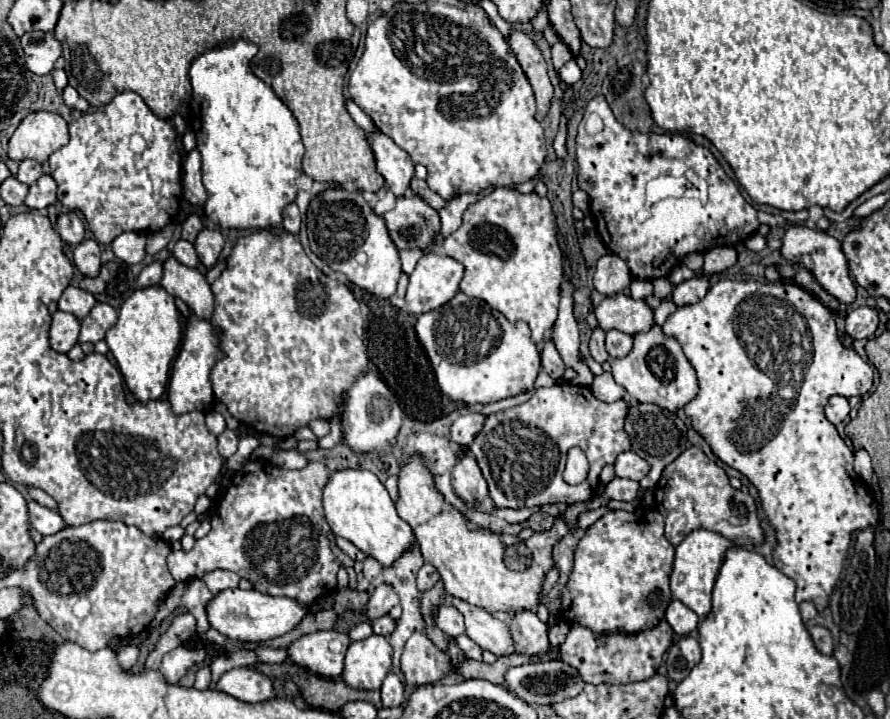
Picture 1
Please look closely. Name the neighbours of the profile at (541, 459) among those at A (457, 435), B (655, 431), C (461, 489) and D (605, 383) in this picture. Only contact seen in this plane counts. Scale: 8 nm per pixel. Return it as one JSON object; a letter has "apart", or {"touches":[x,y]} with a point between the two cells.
{"A":{"touches":[478,433]},"B":{"touches":[624,423]},"C":{"touches":[481,472]},"D":{"touches":[604,401]}}

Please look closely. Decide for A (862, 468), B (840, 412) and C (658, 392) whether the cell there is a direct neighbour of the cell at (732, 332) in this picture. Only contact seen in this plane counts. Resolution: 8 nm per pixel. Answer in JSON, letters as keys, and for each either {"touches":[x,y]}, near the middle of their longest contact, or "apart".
{"A":{"touches":[853,463]},"B":{"touches":[825,406]},"C":{"touches":[687,359]}}

